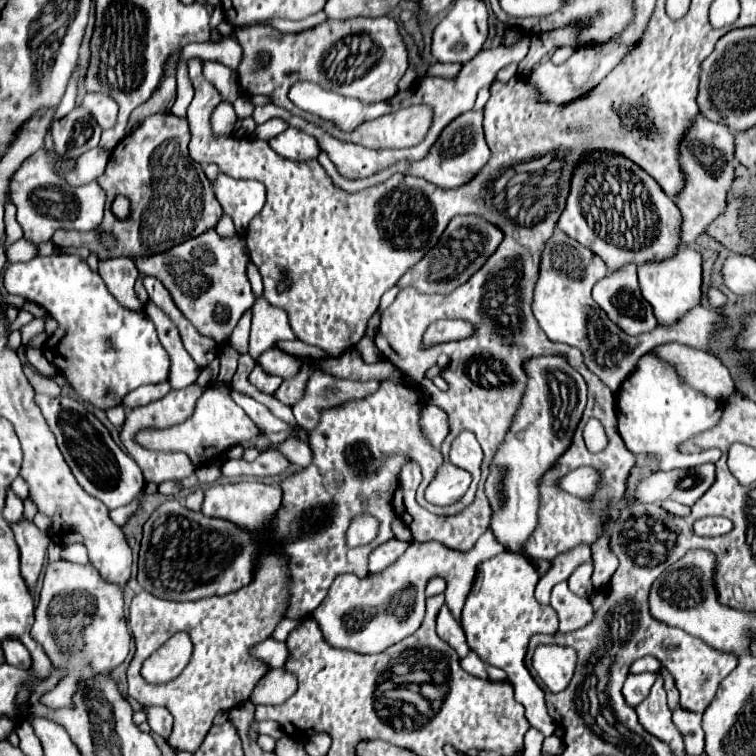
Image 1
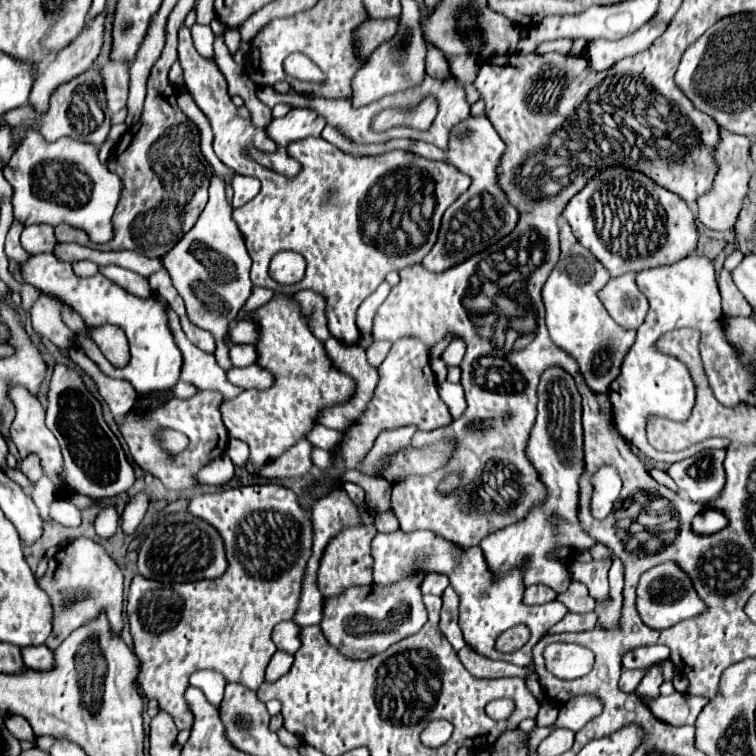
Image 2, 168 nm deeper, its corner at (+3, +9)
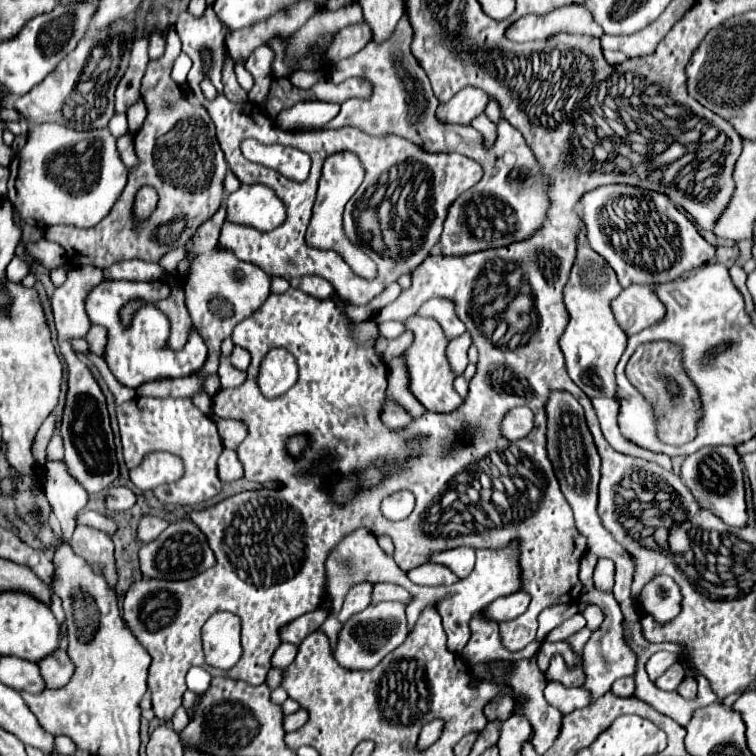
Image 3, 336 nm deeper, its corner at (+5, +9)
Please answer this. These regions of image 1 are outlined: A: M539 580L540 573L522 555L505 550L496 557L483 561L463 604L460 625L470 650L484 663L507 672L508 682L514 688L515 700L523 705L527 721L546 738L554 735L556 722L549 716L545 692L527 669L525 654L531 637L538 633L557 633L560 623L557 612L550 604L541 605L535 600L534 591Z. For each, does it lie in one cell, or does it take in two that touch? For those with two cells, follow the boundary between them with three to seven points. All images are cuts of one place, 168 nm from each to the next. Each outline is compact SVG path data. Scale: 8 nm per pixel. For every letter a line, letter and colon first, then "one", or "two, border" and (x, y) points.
A: one

